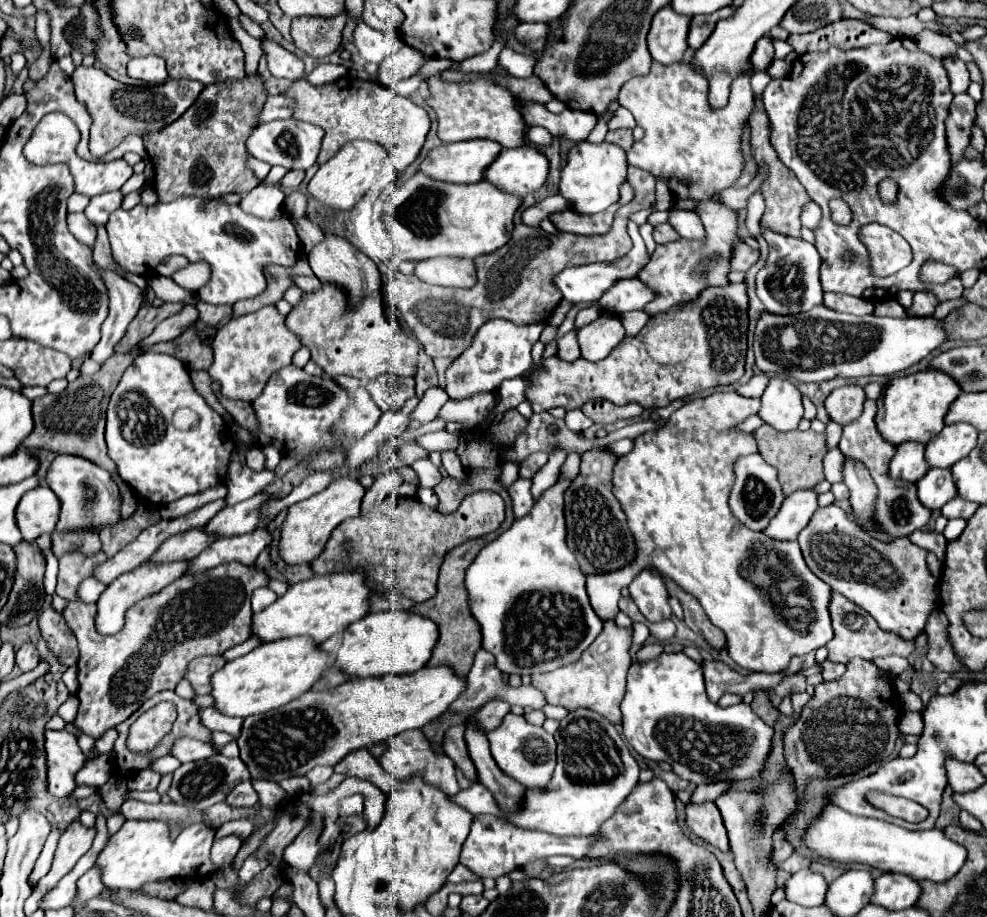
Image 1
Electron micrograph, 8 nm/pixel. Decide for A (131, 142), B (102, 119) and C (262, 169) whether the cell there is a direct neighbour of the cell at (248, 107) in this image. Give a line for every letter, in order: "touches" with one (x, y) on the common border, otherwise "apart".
A: touches (144, 147)
B: touches (175, 119)
C: touches (252, 170)

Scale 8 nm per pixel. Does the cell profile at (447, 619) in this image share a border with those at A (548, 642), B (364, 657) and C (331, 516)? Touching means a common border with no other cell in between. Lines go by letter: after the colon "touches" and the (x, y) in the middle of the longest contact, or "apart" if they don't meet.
A: touches (466, 592)
B: touches (436, 627)
C: apart

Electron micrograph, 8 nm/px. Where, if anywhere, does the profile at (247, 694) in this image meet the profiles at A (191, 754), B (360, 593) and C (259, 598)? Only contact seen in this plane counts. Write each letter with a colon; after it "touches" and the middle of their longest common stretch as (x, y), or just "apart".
A: apart
B: touches (291, 637)
C: apart

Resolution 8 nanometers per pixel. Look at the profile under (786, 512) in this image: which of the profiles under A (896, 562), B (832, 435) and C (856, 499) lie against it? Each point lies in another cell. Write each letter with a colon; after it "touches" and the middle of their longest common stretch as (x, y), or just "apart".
A: touches (807, 523)
B: apart
C: apart

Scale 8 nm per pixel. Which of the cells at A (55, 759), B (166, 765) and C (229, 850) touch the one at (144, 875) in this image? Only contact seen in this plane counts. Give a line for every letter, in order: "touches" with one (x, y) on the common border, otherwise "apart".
A: apart
B: apart
C: touches (210, 850)

